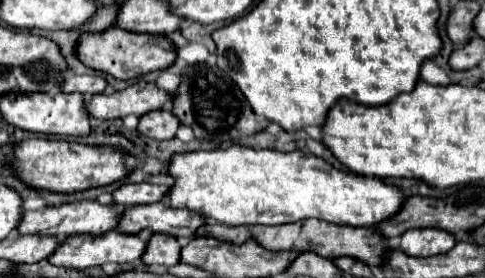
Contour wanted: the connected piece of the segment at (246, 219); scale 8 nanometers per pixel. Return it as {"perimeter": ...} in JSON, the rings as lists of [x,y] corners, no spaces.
{"perimeter":[[[233,144],[227,150],[185,152],[169,160],[167,172],[173,178],[173,186],[167,192],[171,208],[187,208],[227,226],[271,226],[305,218],[347,226],[375,226],[375,222],[391,218],[393,210],[403,202],[397,186],[339,170],[327,160],[299,150],[285,154]]]}

